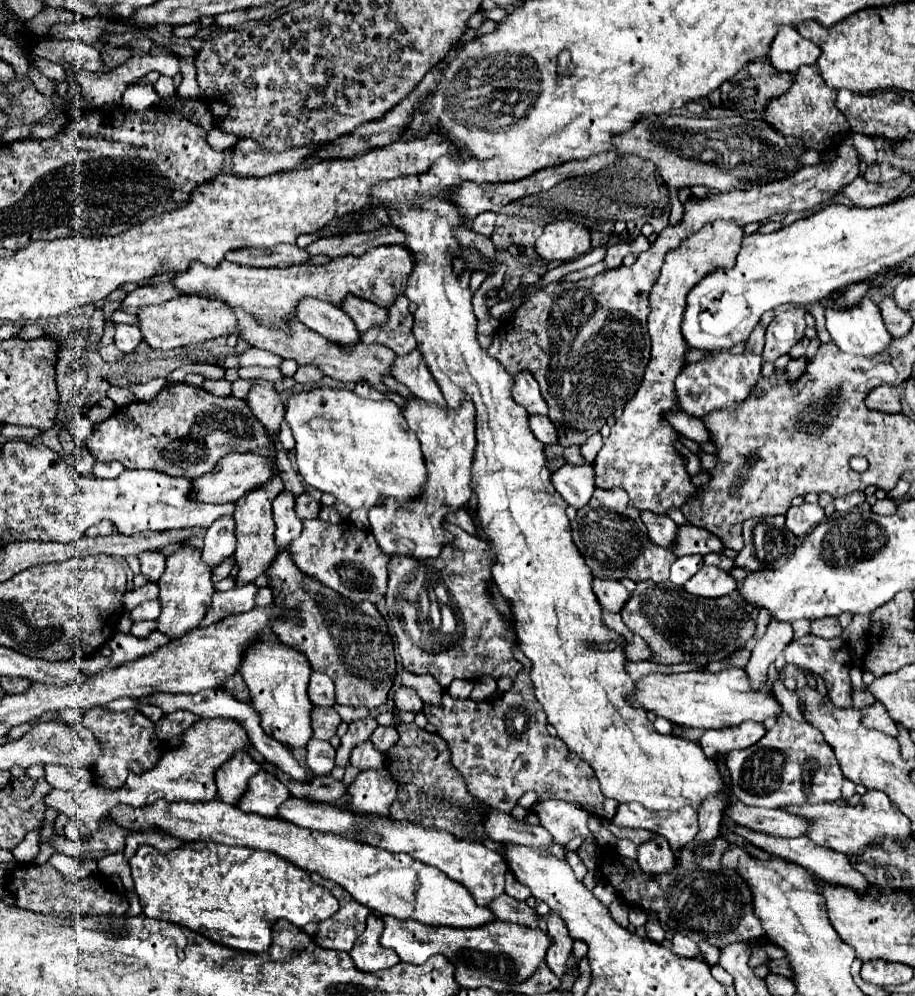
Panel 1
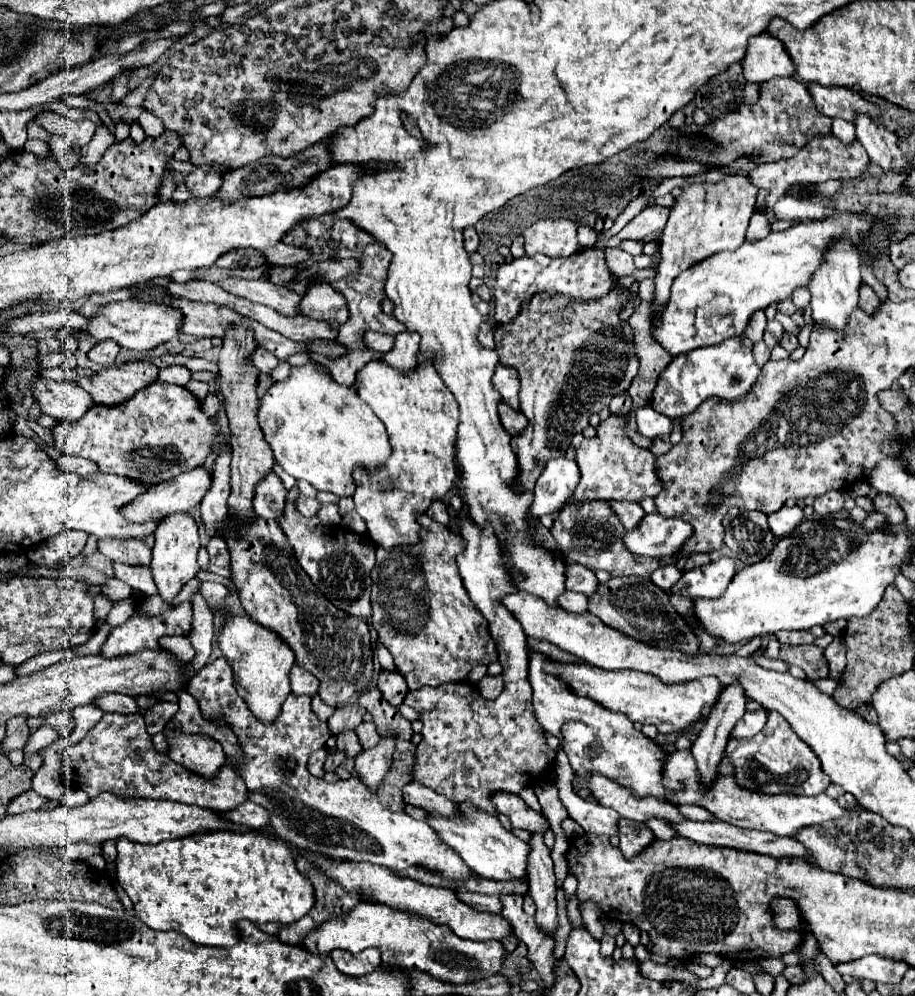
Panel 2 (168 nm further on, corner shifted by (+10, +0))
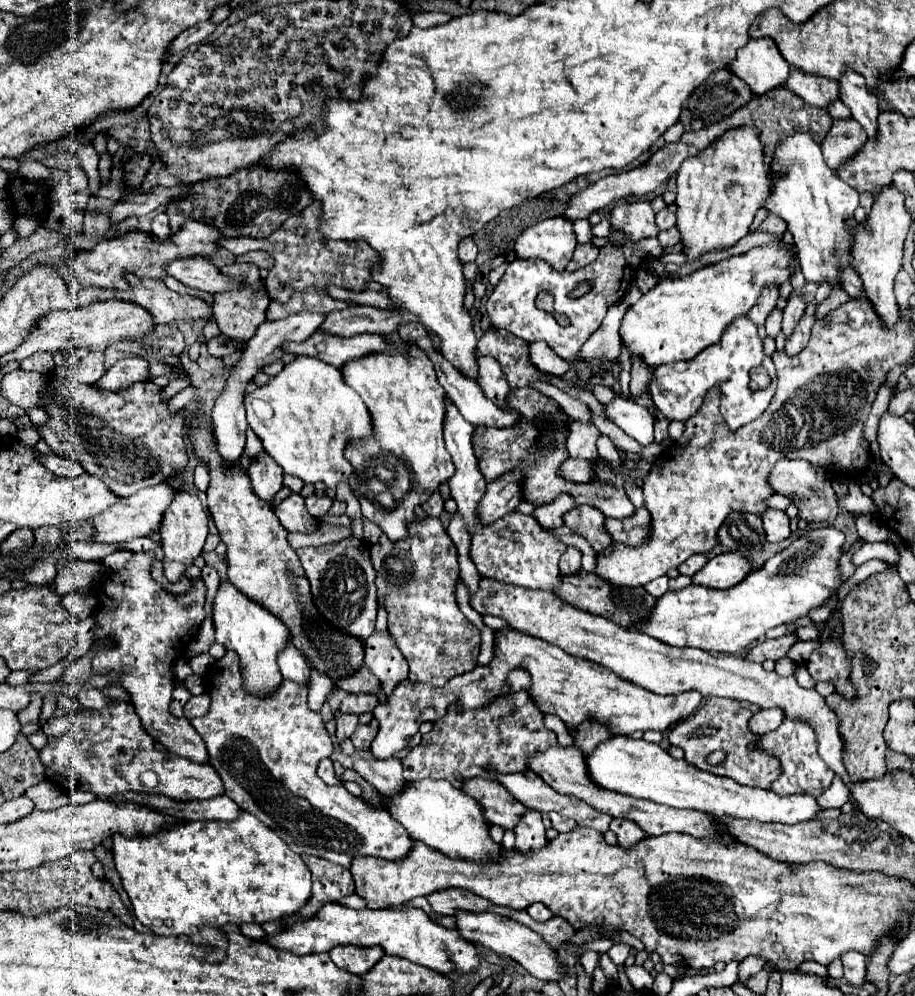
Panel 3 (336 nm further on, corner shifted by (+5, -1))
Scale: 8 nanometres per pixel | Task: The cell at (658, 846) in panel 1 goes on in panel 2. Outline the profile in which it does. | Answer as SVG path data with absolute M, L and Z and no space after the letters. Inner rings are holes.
M620 819L618 821L618 839L620 845L618 849L626 859L638 855L650 841L654 841L652 831L644 823L634 823L630 819Z

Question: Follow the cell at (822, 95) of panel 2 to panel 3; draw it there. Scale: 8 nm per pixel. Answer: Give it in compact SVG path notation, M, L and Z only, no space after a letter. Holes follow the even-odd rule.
M797 68L791 70L785 86L791 92L795 92L799 98L803 98L809 106L815 106L815 108L827 108L835 100L839 100L839 84L835 80L807 76L803 72L797 72Z

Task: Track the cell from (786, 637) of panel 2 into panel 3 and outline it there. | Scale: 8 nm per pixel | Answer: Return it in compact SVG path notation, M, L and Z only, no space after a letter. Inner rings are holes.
M791 628L787 634L775 638L775 640L765 640L763 644L757 644L755 648L751 648L751 652L747 654L749 660L755 660L755 662L763 662L765 658L783 658L787 656L787 652L791 650L791 646L795 646L799 642L795 630Z

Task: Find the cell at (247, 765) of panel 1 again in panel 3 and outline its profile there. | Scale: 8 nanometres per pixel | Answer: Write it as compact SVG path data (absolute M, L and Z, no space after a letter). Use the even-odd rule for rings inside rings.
M139 552L133 556L133 560L123 572L105 572L103 580L93 588L101 604L101 616L97 616L99 628L95 636L107 636L115 644L115 648L99 648L93 660L93 670L101 672L107 668L115 668L117 672L123 672L123 688L131 694L135 710L143 720L143 728L171 754L199 764L207 764L209 752L203 744L203 738L195 732L189 720L175 718L169 711L171 692L175 688L175 676L169 664L179 658L179 652L173 646L187 648L191 634L199 630L205 618L205 586L203 580L197 578L193 580L193 590L189 590L187 594L167 594L149 576L153 558L153 552Z

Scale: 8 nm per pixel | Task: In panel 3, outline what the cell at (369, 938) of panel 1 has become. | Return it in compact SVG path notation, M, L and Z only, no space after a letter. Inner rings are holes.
M371 946L371 948L333 948L329 952L331 960L353 974L367 974L381 958L383 958L383 948Z

